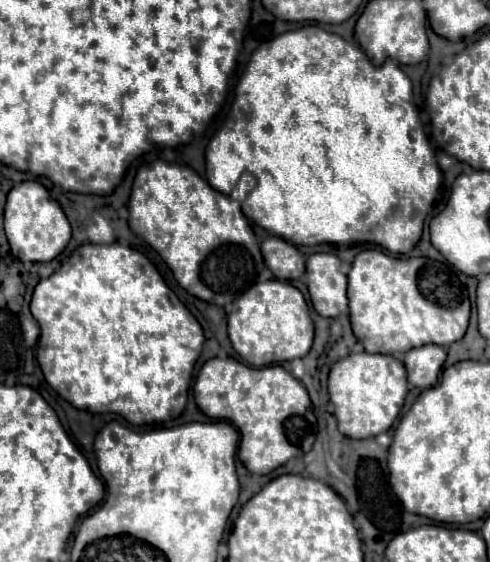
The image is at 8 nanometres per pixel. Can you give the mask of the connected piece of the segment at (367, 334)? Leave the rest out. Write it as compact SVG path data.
M364 250L348 274L347 296L354 336L370 354L406 352L426 344L450 346L464 338L470 298L450 264L430 258L392 258L380 250Z

